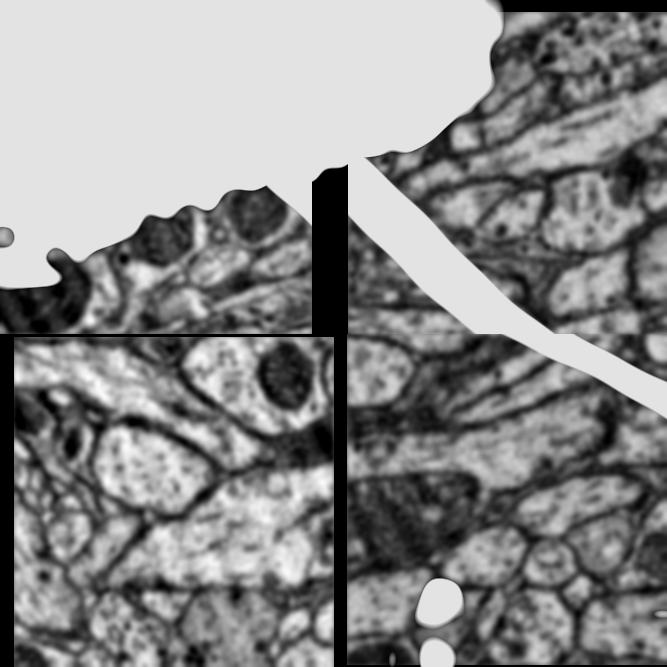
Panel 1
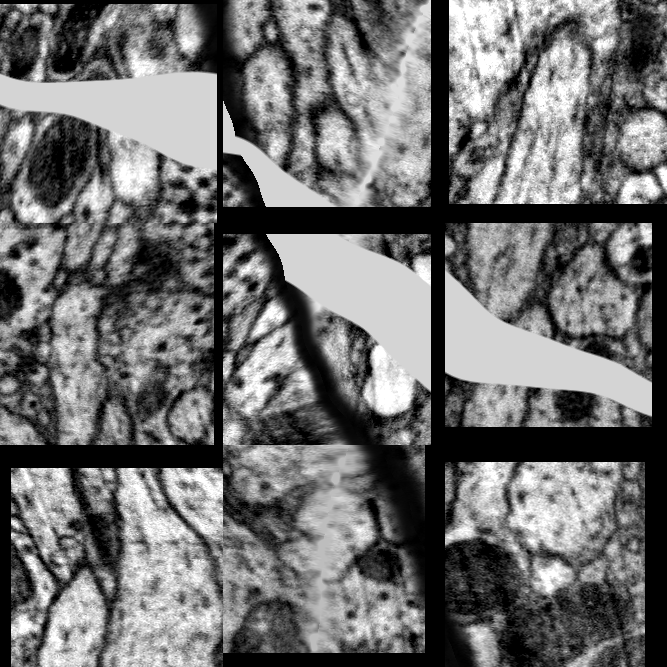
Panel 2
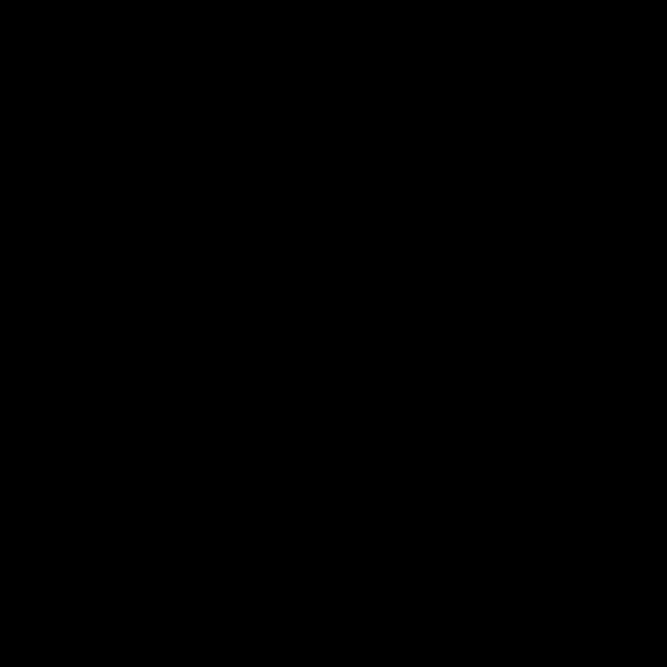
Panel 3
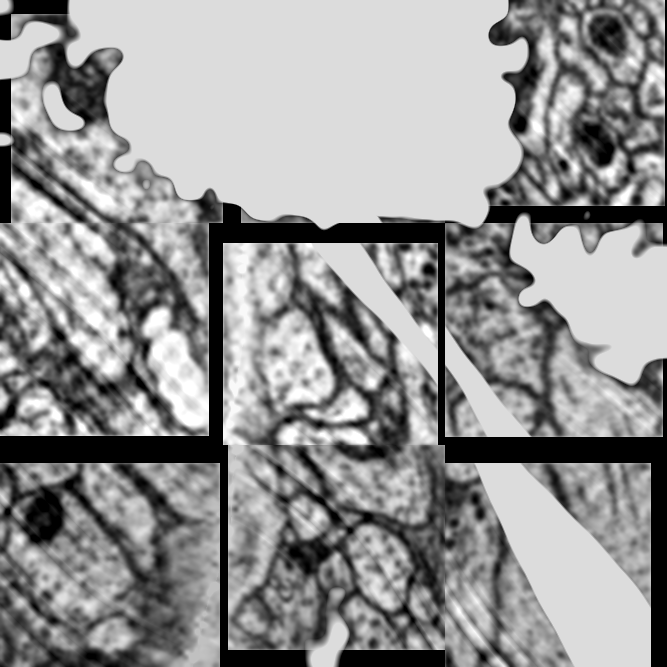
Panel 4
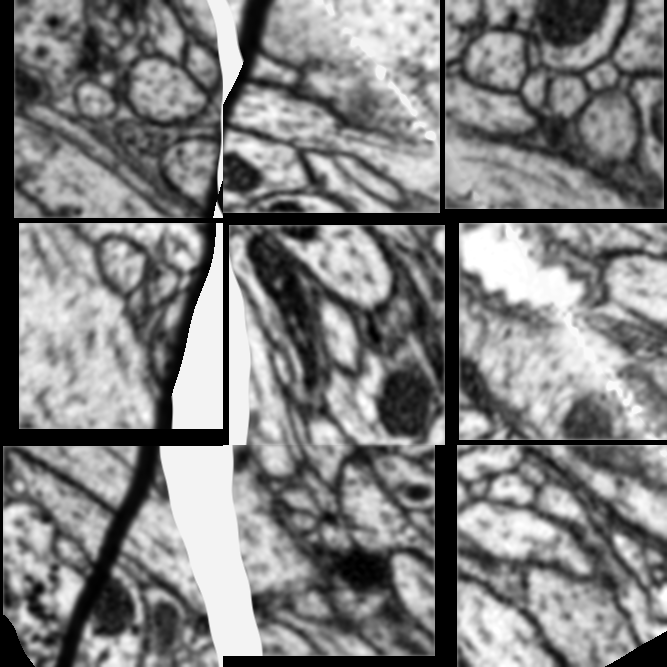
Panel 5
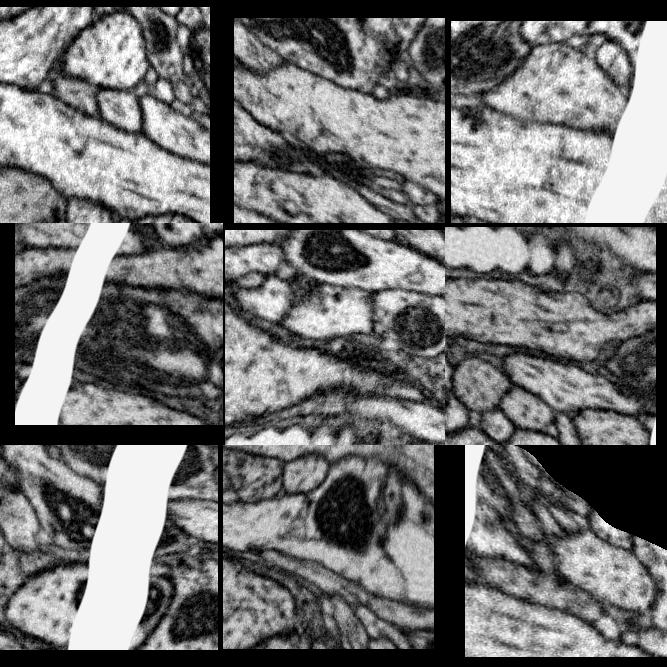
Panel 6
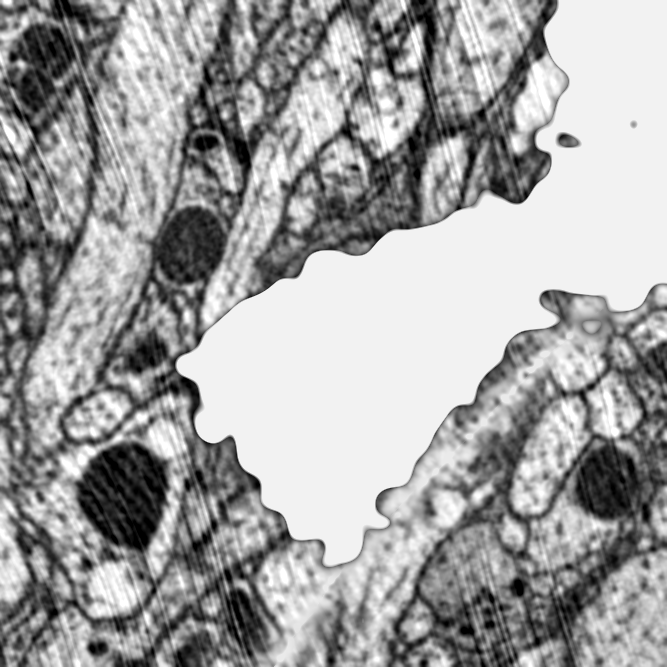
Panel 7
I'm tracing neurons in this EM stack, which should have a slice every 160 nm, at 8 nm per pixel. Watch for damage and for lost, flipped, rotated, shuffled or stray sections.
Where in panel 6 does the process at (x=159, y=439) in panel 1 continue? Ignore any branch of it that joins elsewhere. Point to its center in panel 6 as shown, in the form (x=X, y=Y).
(x=116, y=49)

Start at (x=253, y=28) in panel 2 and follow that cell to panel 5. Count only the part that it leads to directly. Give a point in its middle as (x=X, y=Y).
(x=518, y=535)

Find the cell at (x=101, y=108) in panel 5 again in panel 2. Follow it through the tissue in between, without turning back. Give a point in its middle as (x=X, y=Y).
(x=300, y=556)

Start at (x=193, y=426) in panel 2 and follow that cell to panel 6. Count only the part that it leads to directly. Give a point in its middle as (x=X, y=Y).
(x=307, y=474)

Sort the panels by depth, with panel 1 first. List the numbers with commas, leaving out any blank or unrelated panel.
1, 7, 6, 5, 4, 2

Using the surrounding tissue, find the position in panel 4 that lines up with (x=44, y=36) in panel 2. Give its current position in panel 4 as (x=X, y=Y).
(x=600, y=52)

